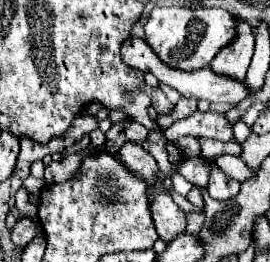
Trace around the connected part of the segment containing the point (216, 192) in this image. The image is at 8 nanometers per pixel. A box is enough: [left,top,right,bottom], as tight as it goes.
[207,159,241,201]

